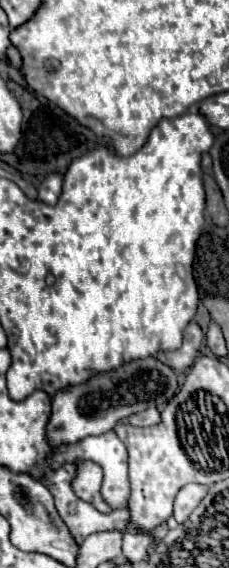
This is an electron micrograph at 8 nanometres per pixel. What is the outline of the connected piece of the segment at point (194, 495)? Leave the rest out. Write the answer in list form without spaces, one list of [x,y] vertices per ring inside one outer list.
[[[187,484],[185,488],[179,490],[179,494],[175,498],[175,512],[173,512],[173,516],[179,524],[183,524],[189,518],[189,514],[205,498],[207,490],[209,490],[207,484]]]

